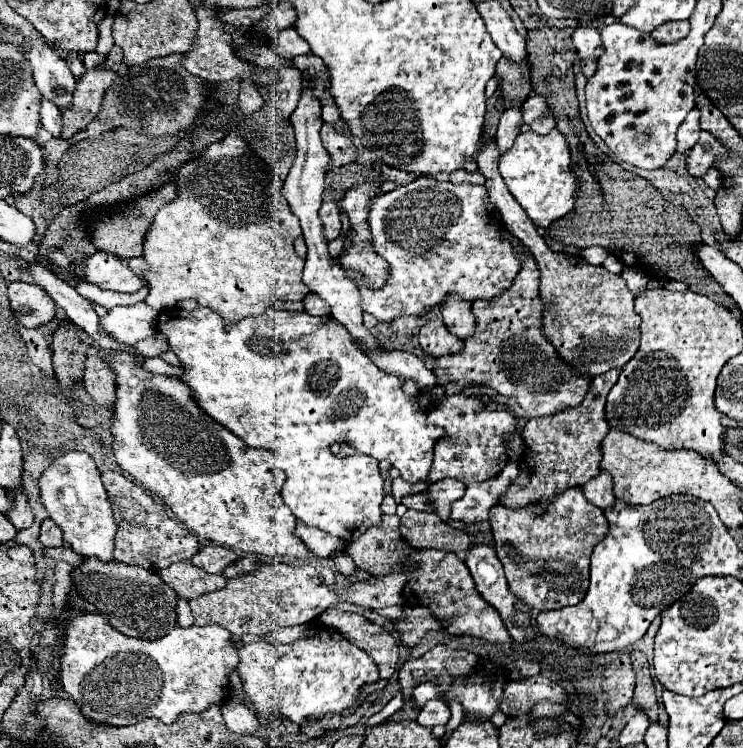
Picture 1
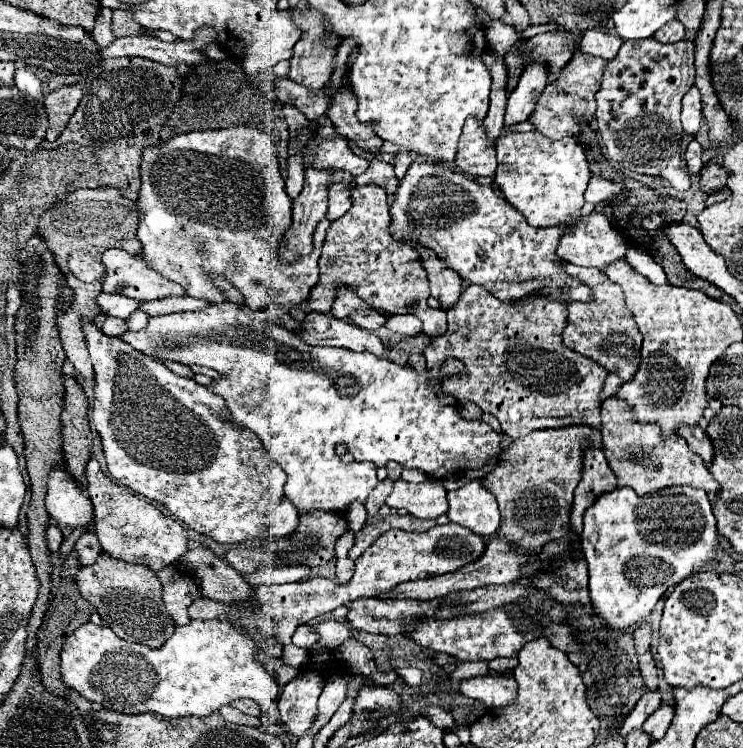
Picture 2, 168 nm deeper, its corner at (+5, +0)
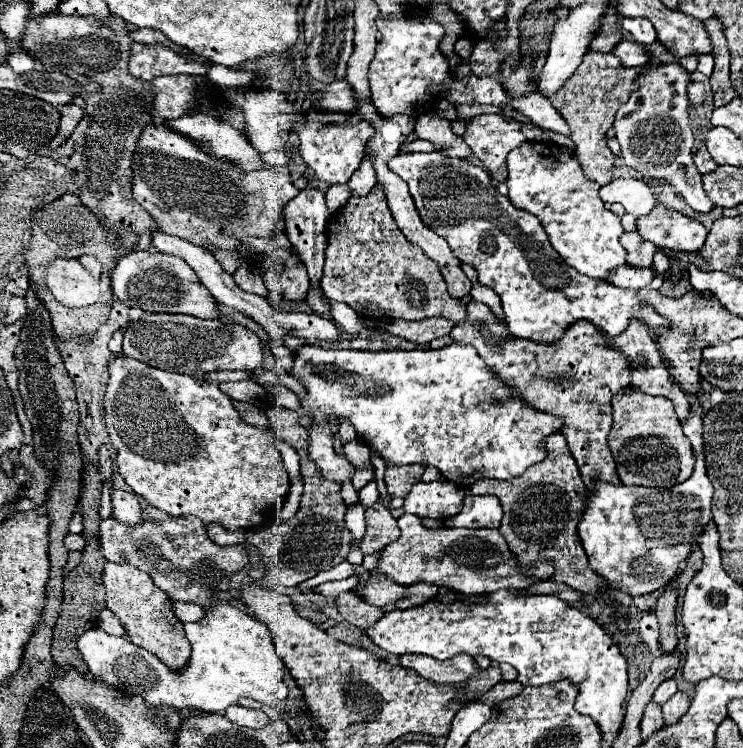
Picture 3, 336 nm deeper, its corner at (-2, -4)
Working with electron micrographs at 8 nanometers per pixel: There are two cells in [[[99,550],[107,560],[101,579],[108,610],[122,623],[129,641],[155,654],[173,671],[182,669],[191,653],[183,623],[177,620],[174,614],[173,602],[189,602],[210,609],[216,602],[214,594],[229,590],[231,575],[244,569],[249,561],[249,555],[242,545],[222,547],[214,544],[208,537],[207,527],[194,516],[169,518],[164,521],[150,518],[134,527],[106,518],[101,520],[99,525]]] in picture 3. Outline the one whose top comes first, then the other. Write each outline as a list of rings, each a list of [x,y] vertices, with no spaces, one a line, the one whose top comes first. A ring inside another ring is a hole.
[[[194,516],[169,518],[164,521],[148,519],[146,522],[130,527],[120,524],[112,518],[101,520],[99,525],[99,550],[107,562],[135,566],[138,570],[150,575],[154,584],[157,584],[173,602],[189,602],[210,609],[216,602],[214,594],[229,590],[231,575],[244,569],[249,561],[249,555],[242,545],[219,546],[210,540],[207,527]]]
[[[107,562],[101,574],[105,588],[105,600],[126,630],[129,641],[152,652],[173,671],[179,671],[188,662],[191,646],[185,636],[183,623],[177,620],[173,603],[146,572],[135,566]]]

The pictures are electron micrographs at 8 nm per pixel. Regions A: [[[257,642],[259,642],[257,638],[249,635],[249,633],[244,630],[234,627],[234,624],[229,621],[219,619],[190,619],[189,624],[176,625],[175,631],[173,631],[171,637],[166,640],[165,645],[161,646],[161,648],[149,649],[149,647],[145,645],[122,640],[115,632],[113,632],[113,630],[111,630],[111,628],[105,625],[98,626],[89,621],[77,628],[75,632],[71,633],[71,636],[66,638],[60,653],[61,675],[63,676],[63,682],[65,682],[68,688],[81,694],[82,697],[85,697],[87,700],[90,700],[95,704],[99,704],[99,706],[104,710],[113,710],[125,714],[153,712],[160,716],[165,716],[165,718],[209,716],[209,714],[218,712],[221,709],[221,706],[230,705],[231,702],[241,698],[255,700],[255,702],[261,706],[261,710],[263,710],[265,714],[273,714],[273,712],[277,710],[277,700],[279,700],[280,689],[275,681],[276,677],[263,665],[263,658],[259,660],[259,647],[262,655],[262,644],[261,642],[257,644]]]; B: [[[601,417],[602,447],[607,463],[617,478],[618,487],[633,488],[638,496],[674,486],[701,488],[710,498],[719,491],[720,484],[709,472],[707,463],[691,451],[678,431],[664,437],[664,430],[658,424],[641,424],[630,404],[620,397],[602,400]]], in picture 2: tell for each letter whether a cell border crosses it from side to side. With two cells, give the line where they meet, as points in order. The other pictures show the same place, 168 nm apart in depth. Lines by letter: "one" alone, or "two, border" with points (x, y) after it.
A: one
B: one

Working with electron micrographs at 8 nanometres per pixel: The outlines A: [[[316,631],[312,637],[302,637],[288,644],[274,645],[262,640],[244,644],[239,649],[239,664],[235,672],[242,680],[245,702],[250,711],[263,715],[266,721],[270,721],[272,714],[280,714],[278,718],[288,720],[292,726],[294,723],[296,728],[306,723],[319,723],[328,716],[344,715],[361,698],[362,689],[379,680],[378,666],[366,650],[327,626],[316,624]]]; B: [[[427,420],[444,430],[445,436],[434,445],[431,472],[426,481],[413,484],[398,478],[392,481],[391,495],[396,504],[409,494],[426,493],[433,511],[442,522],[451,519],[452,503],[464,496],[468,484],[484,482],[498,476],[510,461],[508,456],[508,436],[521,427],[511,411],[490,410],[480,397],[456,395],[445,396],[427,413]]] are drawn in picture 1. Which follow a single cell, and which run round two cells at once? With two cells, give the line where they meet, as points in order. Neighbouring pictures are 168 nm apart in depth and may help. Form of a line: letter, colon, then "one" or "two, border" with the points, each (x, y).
A: one
B: two, border (466, 485), (456, 477), (443, 477), (433, 481), (425, 489), (425, 492)

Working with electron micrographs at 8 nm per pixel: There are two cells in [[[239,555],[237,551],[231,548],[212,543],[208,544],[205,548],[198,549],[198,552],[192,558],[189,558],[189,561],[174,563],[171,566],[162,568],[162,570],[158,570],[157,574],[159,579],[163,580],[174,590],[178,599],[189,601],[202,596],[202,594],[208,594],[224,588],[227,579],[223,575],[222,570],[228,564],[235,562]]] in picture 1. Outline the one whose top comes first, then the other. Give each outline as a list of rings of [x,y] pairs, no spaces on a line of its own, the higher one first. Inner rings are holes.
[[[208,544],[205,548],[198,549],[198,552],[189,558],[189,564],[205,569],[211,574],[222,573],[224,567],[232,564],[239,558],[237,551],[225,546]]]
[[[189,561],[174,563],[158,570],[157,574],[159,579],[174,590],[178,599],[186,601],[224,588],[227,582],[223,573],[211,574],[205,572],[205,569],[193,566],[189,564]]]

